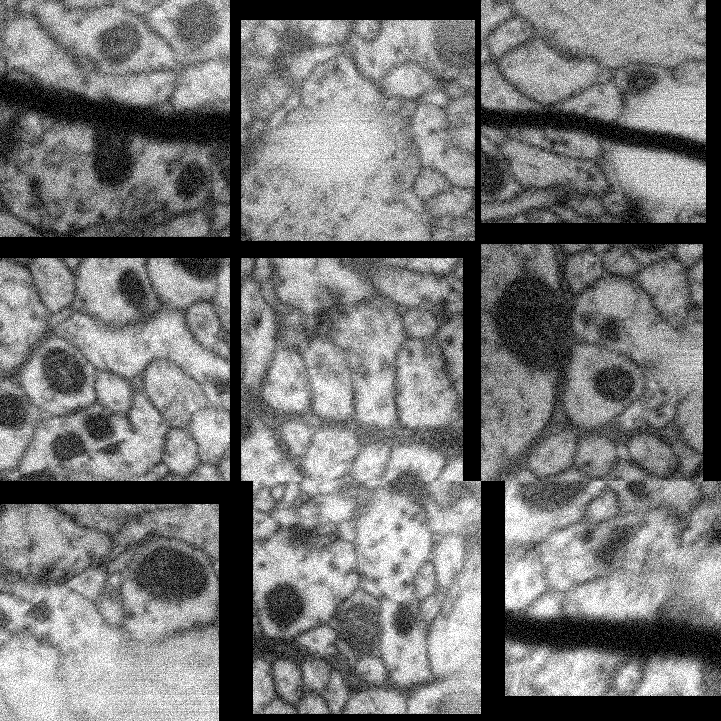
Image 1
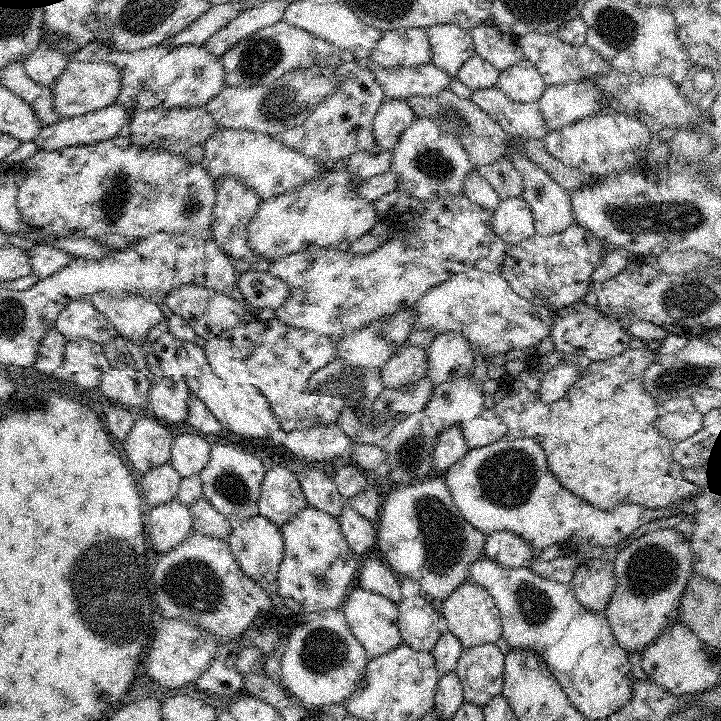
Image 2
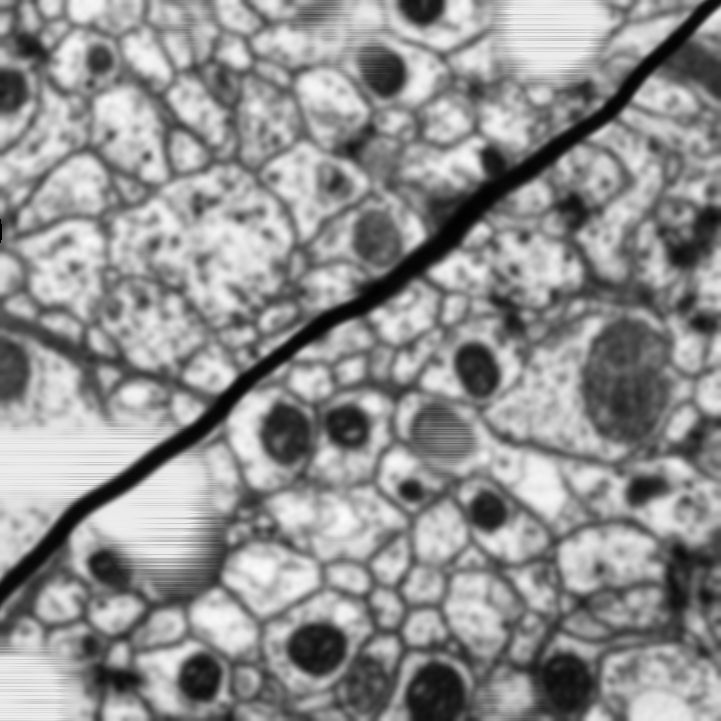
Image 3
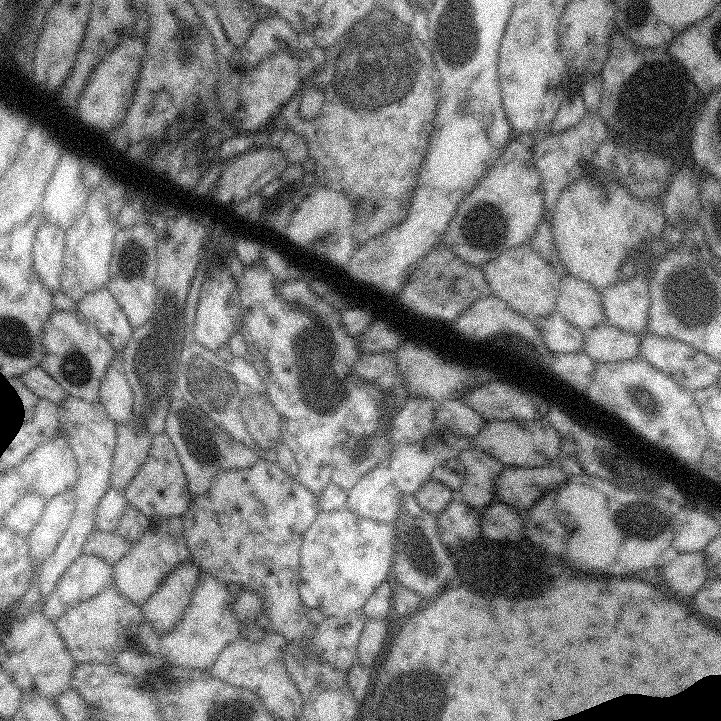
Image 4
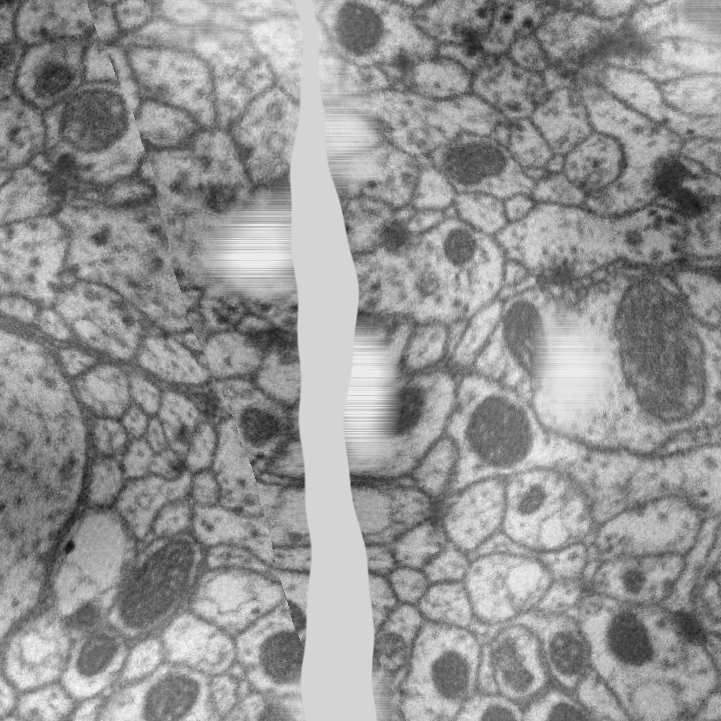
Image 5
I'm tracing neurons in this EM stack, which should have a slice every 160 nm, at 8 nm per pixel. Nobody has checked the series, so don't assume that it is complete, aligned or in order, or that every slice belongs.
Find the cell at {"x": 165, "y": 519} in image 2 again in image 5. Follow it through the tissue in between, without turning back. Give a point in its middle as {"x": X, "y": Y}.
{"x": 106, "y": 479}

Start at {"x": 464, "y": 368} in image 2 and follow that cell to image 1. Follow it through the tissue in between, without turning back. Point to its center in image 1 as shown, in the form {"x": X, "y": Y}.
{"x": 449, "y": 555}

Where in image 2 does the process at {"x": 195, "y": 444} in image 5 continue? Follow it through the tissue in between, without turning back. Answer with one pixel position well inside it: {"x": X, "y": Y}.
{"x": 282, "y": 493}

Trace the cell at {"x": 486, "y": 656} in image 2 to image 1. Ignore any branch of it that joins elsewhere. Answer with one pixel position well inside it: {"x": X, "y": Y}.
{"x": 213, "y": 433}

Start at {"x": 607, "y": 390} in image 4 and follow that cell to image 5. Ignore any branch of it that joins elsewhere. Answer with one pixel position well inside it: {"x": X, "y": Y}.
{"x": 286, "y": 648}

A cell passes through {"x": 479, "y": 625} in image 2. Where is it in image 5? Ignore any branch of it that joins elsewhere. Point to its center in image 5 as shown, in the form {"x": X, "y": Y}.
{"x": 477, "y": 516}

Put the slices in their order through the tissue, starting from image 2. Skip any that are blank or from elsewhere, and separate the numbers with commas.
2, 1, 4, 3, 5

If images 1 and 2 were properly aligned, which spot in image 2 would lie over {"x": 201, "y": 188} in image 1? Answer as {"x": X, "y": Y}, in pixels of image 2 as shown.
{"x": 201, "y": 217}

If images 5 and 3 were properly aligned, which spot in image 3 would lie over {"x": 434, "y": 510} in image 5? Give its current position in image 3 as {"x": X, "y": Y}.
{"x": 393, "y": 511}

